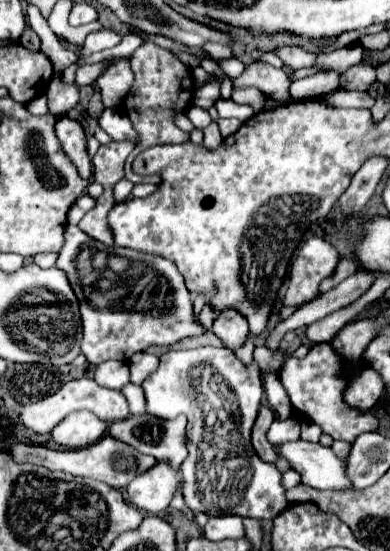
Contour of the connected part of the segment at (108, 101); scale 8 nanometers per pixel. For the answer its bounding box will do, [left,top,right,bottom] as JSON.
[98,59,134,107]

